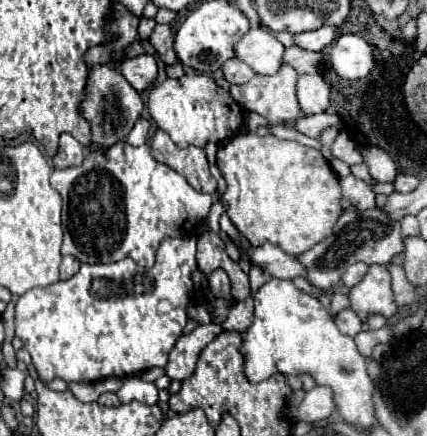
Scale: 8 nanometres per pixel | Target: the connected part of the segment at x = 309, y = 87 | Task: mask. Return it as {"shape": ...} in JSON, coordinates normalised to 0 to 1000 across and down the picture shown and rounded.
{"shape":[[[703,172],[693,195],[693,218],[703,250],[717,264],[754,259],[773,236],[773,200],[754,181],[754,172]]]}

